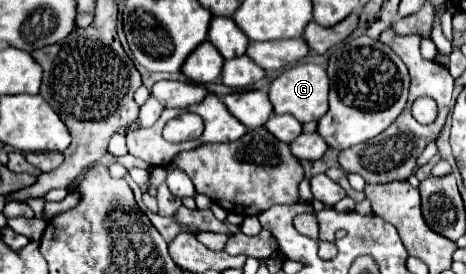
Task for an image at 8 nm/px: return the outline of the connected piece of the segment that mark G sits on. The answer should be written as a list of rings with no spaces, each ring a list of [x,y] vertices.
[[[314,63],[290,67],[270,83],[268,97],[276,115],[288,113],[296,117],[300,123],[318,121],[328,111],[328,75],[320,65]]]

